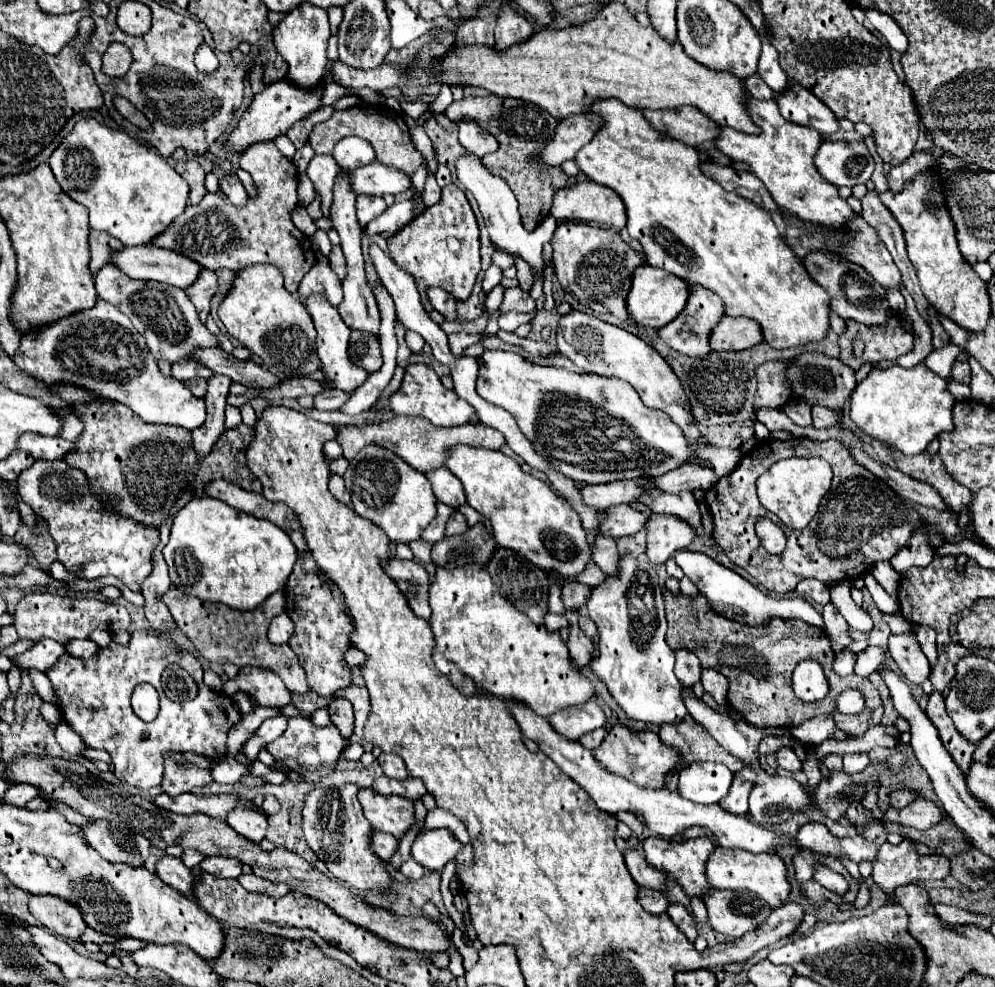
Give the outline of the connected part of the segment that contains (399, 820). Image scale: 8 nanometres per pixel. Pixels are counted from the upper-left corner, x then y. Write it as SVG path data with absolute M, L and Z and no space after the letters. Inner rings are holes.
M359 789L357 799L363 807L367 821L377 831L385 831L401 839L403 833L415 823L413 801L407 801L405 797L385 797L375 793L373 789Z

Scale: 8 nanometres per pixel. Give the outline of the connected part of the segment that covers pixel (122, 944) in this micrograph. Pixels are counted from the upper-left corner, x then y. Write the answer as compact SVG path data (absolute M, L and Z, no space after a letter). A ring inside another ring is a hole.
M124 939L115 943L115 950L135 951L145 947L146 942L139 939Z

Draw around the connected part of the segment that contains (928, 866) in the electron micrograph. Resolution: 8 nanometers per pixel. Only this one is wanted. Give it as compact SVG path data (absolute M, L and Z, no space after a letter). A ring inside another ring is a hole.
M909 837L898 845L885 842L872 866L873 879L885 893L893 893L897 887L909 885L915 879L943 879L949 875L950 869L949 860L943 856L919 855L915 841Z

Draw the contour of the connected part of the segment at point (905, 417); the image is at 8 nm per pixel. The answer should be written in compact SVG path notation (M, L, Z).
M923 361L911 369L903 369L901 365L873 369L867 379L857 383L851 395L851 419L885 447L895 445L907 455L923 453L935 435L953 429L955 397L949 393L947 383L949 379L933 373Z

